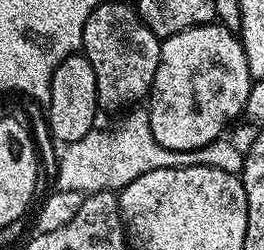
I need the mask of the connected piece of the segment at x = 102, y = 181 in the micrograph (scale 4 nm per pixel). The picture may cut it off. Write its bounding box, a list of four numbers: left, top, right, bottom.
[58,107,244,193]

